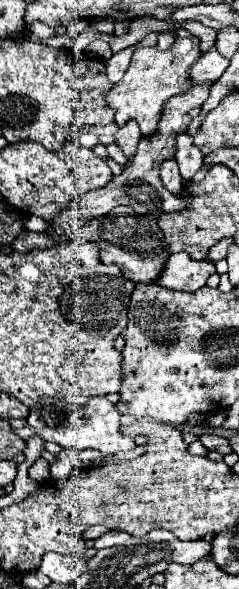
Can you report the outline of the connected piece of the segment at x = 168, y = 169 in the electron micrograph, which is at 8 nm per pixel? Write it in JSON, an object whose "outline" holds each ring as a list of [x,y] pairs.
{"outline":[[[174,159],[164,161],[164,163],[160,165],[160,177],[162,177],[164,187],[166,187],[170,193],[174,193],[174,195],[182,193],[182,189],[184,189],[184,179],[182,179],[182,175],[180,175],[178,165],[176,165]]]}

